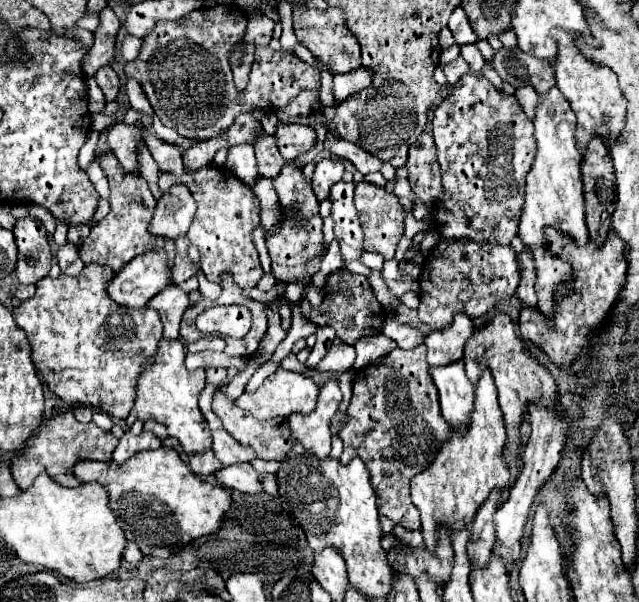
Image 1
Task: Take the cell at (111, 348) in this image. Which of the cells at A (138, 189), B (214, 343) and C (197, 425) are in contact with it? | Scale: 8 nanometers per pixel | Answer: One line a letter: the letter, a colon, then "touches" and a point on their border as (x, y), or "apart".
A: touches (101, 265)
B: apart
C: touches (141, 374)

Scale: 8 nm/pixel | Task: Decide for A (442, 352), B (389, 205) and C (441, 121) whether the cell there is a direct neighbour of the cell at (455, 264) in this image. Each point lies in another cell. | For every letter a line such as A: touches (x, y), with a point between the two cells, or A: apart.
A: touches (452, 321)
B: apart
C: touches (475, 242)

